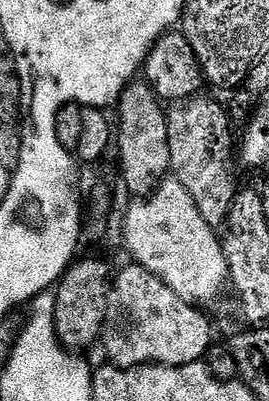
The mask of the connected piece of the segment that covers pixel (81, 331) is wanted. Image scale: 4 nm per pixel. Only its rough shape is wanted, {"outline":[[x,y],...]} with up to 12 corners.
{"outline":[[71,261],[52,316],[65,348],[86,351],[106,323],[112,269]]}

